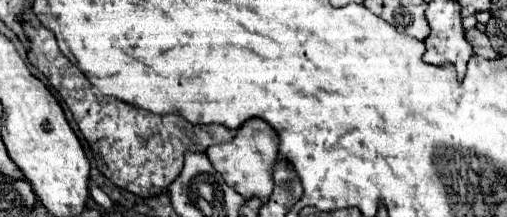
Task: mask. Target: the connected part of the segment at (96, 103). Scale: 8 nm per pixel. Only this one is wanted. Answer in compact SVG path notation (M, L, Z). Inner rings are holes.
M24 23L24 33L32 43L32 49L28 51L30 63L44 77L48 77L50 85L60 93L60 97L72 111L84 139L92 147L100 173L108 177L114 185L138 197L158 197L180 175L184 165L182 155L186 151L204 153L210 145L232 141L234 135L224 125L192 125L179 115L160 117L144 109L140 109L138 113L138 107L118 99L106 99L94 87L86 91L88 79L62 55L52 31L34 29L30 23Z

